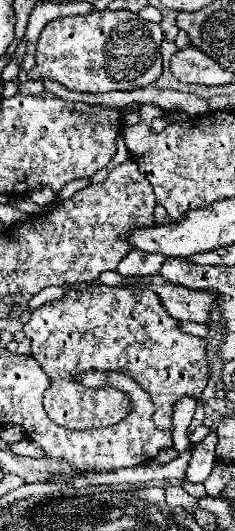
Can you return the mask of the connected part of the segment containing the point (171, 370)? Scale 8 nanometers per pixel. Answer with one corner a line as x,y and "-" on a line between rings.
88,286
86,292
74,292
70,290
62,300
56,300
56,302
48,302
44,304
42,308
34,310
30,314
30,320
24,324
24,334
32,340
32,358
40,362
40,366
48,372
50,380
52,380
52,386
46,390
44,394
44,410
46,414
50,416
50,420
54,420
58,426
62,428
70,428
70,430
78,430
78,428
102,428
102,426
114,426
118,424
120,420
126,418
126,414
131,411
131,405
128,396
124,392
108,387
101,389
84,388
80,384
74,382
74,378
80,374
80,370
116,370
116,372
124,372
128,376
132,376
152,398
154,406
156,406
156,414
154,414
154,422
160,430
170,430
172,428
172,408
176,404
176,400
184,398
184,396
194,396
196,400
200,398
202,390
206,388
208,384
208,364
206,364
206,340
204,338
196,338
196,336
190,336
190,334
184,334
182,330
178,330
178,320
174,320
172,316
166,314
166,310
160,306
160,298
156,294
152,294
152,290
140,290
140,288
110,288
110,286

